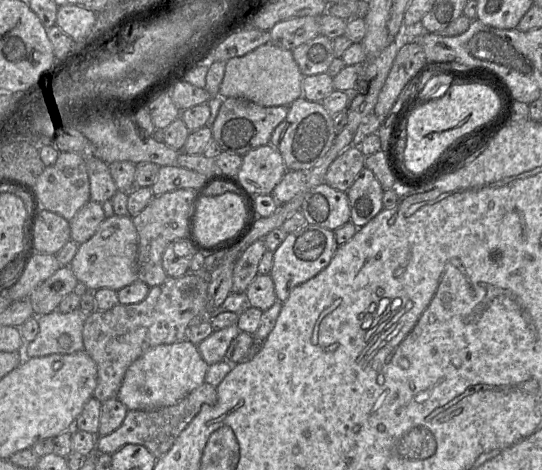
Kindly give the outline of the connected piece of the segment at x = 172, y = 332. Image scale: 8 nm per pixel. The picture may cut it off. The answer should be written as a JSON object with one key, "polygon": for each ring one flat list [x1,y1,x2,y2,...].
{"polygon":[[188,272,181,277,167,277,160,285,150,288,146,298,139,303,118,303,109,310,95,310,90,313,83,327,84,351,97,365,97,386,93,396,100,402,117,398,128,367,148,350,163,344,188,341,190,329,207,321,207,291,210,273]]}

